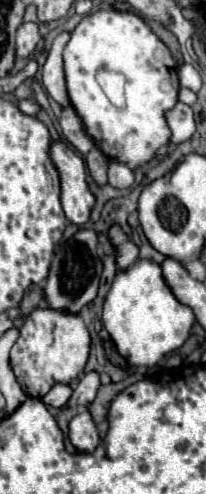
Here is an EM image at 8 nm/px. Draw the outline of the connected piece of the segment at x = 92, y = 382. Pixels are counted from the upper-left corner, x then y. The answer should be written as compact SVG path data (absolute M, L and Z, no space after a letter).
M85 373L85 375L79 379L77 389L73 391L73 395L71 395L71 399L69 399L69 405L79 407L79 409L85 409L85 407L91 405L91 401L95 399L97 389L99 389L99 373Z

